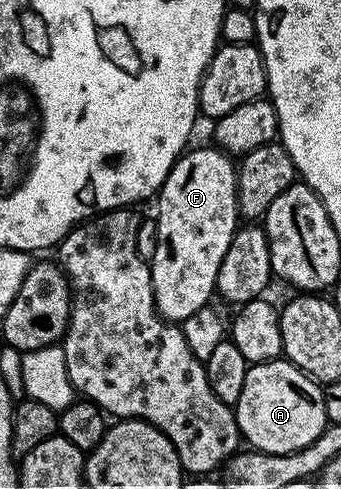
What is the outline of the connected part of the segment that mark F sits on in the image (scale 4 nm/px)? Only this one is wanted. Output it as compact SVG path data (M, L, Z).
M189 148L176 160L158 194L160 214L154 217L156 250L150 268L156 310L165 321L182 323L211 302L222 255L238 228L237 166L223 149L211 148Z

